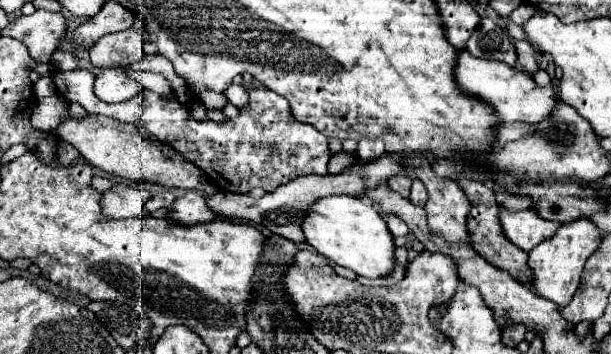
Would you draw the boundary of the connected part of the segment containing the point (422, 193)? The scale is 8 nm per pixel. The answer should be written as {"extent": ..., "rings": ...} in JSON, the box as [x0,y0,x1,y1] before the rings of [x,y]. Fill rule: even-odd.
{"extent":[410,180,426,206],"rings":[[[414,180],[414,184],[412,184],[410,202],[416,204],[416,206],[424,206],[426,204],[426,186],[422,186],[422,182],[418,182],[418,180]]]}

